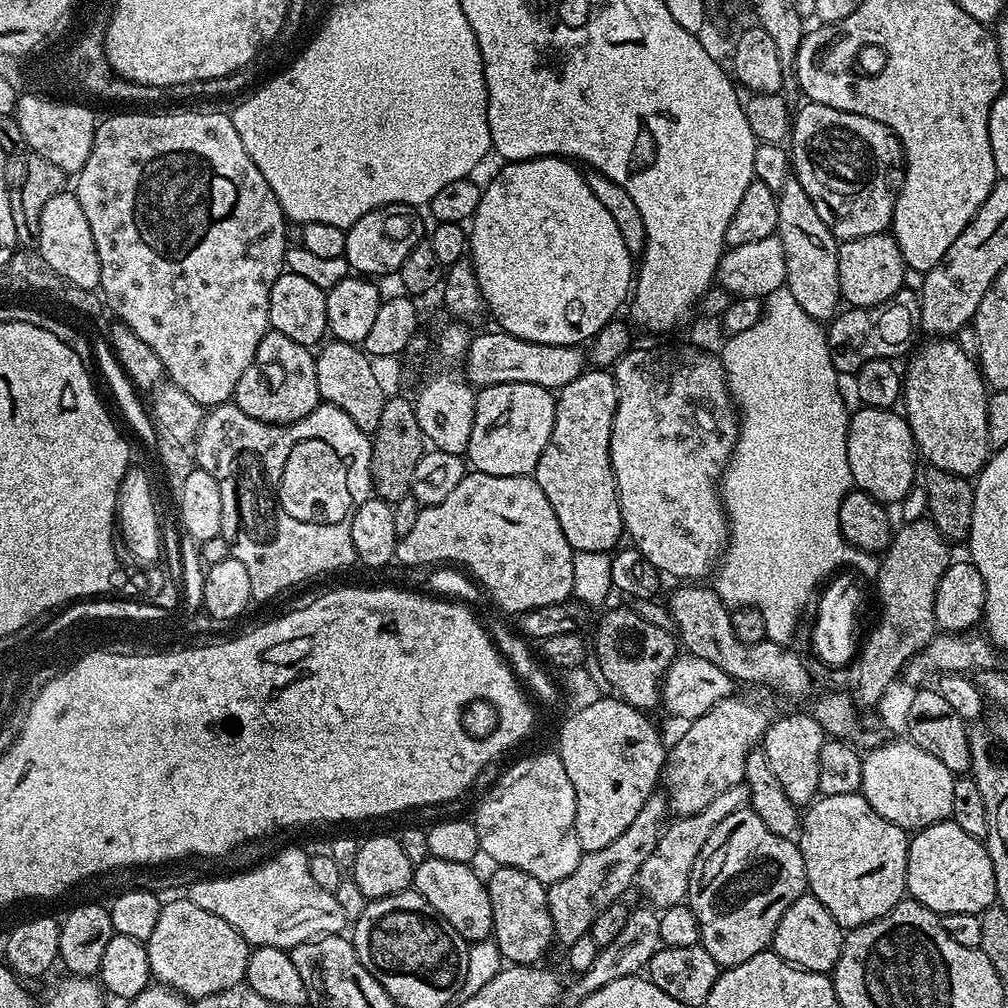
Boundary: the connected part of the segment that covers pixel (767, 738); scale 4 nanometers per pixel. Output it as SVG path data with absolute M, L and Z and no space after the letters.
M811 714L804 716L784 716L781 720L773 719L764 732L762 751L770 762L770 770L774 770L774 778L782 782L782 790L786 790L786 798L790 798L797 806L808 806L817 799L818 786L818 754L822 750L826 733L824 727Z

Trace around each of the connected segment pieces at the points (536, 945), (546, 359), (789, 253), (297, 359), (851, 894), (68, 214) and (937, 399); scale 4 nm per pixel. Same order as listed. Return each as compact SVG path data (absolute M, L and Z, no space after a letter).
M496 866L493 872L486 876L488 893L490 894L490 910L492 911L492 935L496 949L509 965L539 965L540 960L548 952L548 947L554 944L556 931L550 918L548 905L548 890L534 874L526 874L526 870Z
M503 330L488 331L473 335L462 357L462 375L477 390L506 382L530 382L530 386L559 390L570 386L570 382L574 382L574 378L586 370L586 352L583 347L530 342Z
M790 176L777 195L779 202L779 226L777 235L786 254L785 287L797 299L806 313L821 322L831 321L841 303L840 275L838 274L838 254L840 242L819 217L810 196L796 177Z
M269 331L258 342L258 350L254 354L254 362L246 366L246 374L238 378L234 403L240 407L250 418L258 418L267 424L293 424L296 420L306 418L322 403L318 390L318 379L315 373L316 356L306 346L286 338L286 334Z
M860 792L820 796L803 813L798 829L798 843L806 870L807 891L830 910L841 928L851 930L866 922L874 922L885 916L900 900L905 899L908 887L908 842L905 829L882 818L874 806Z
M65 190L54 194L46 206L42 206L38 251L50 270L57 272L63 280L69 280L74 286L99 289L98 250L94 246L94 234L90 234L90 222L86 222L86 214L82 214L75 191Z
M932 338L927 342L929 344L911 353L912 361L908 369L903 369L902 415L914 434L917 453L923 459L925 456L931 467L975 478L990 455L987 438L989 389L977 361L964 354L955 339Z

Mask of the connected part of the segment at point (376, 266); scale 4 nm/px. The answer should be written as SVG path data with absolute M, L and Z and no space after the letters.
M387 204L384 208L370 210L370 214L362 214L358 222L354 222L346 230L346 250L344 256L348 260L348 267L353 273L365 278L380 278L376 276L388 276L399 273L402 262L406 262L406 254L414 250L425 239L426 224L420 221L420 216L415 207L406 204Z

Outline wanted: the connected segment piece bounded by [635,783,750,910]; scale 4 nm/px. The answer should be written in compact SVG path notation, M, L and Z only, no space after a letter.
M747 783L736 784L730 790L722 790L706 810L698 810L698 814L690 814L673 819L660 834L658 846L654 846L654 854L642 862L642 870L636 872L635 887L645 896L647 903L657 910L663 910L675 904L685 903L688 899L688 887L692 881L694 862L706 846L706 838L714 834L714 826L718 822L730 818L734 810L745 807L749 803Z

